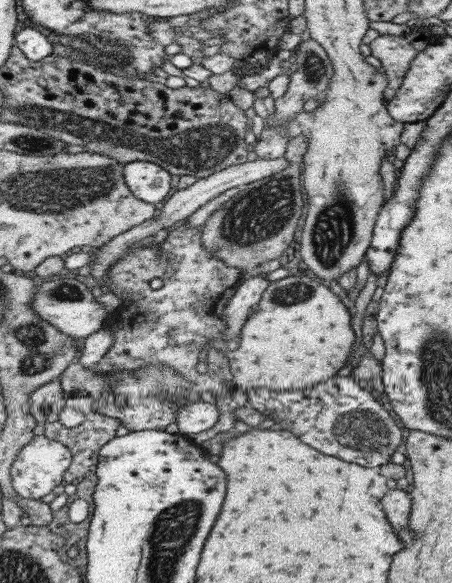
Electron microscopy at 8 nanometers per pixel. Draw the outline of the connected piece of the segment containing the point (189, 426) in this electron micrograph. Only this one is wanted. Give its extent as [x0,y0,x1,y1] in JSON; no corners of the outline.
[175,399,219,433]

